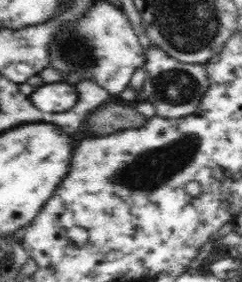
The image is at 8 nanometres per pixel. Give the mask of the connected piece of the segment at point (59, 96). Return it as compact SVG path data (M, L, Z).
M55 83L42 84L28 98L43 114L57 114L74 108L79 100L79 95L74 85Z

